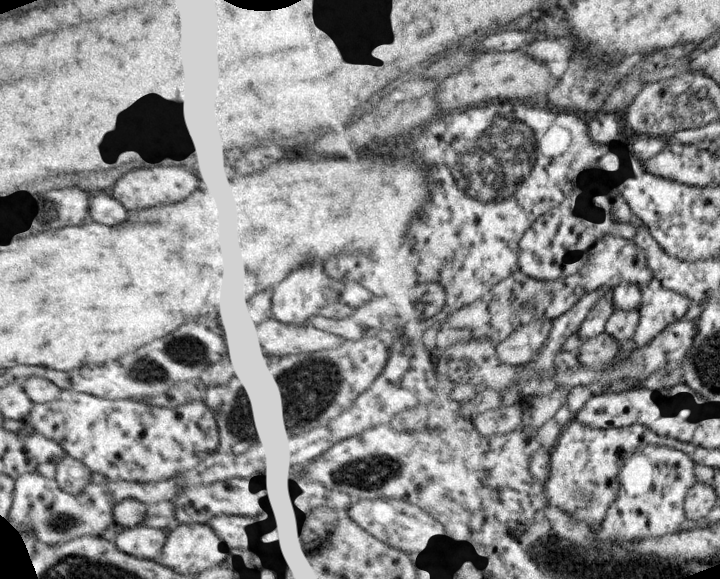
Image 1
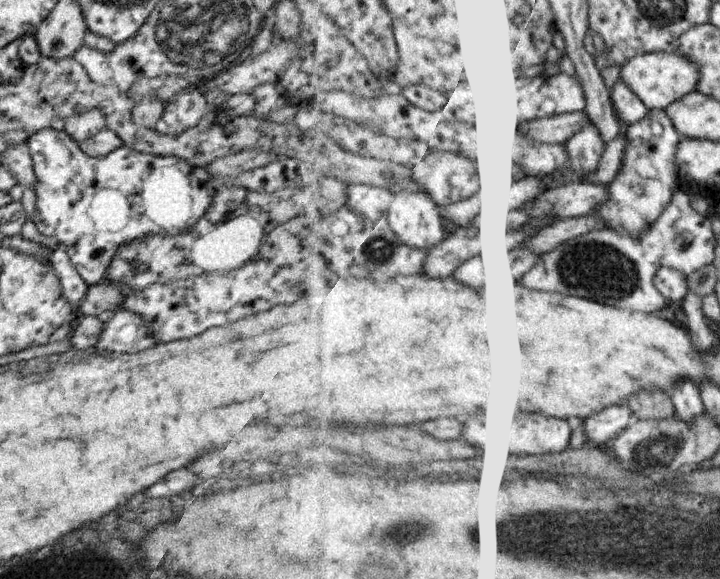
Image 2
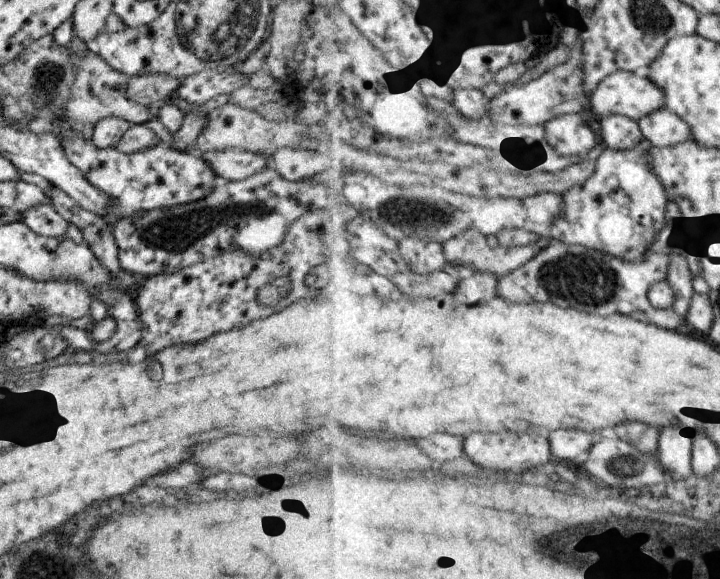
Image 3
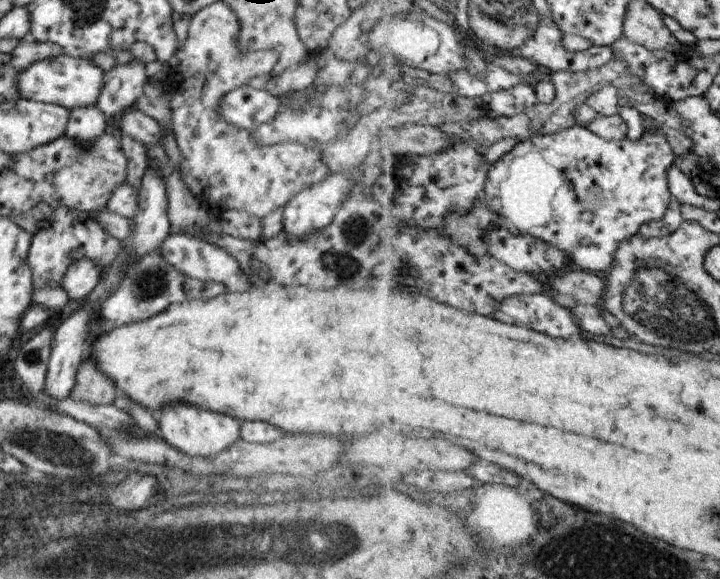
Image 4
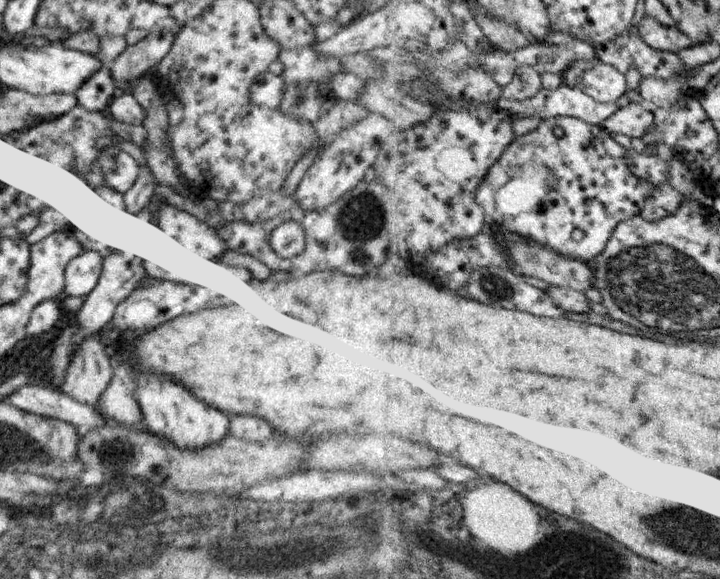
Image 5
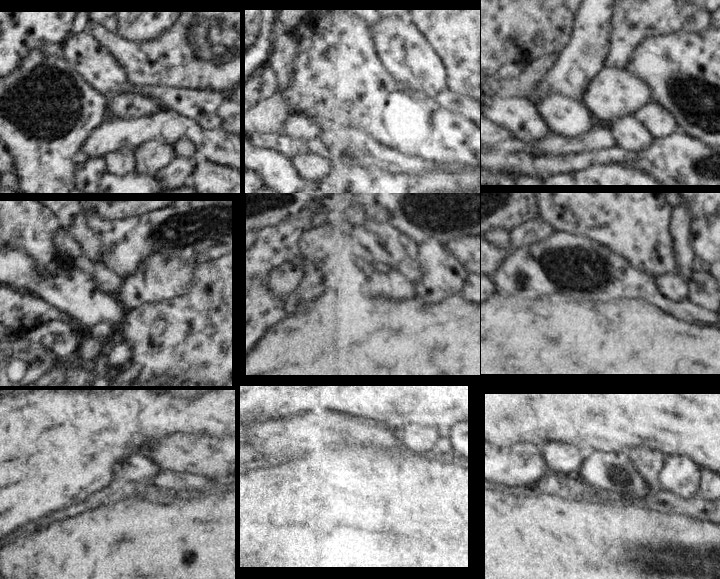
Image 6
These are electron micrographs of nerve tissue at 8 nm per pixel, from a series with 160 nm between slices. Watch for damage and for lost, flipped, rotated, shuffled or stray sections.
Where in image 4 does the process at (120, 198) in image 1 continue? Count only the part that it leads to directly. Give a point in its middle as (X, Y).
(194, 433)

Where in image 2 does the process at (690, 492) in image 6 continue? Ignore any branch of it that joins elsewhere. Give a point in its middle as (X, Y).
(687, 399)

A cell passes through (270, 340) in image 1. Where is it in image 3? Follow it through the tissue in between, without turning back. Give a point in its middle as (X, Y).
(471, 250)

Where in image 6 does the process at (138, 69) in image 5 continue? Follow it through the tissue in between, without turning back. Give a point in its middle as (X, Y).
(631, 134)

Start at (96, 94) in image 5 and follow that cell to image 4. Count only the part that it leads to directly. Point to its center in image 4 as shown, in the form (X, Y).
(83, 124)

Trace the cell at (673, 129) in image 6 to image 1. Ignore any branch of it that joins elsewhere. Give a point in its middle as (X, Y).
(141, 542)

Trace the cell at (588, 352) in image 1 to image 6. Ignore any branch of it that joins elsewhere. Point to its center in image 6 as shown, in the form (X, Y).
(150, 157)

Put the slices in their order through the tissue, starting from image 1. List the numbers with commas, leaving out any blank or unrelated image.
1, 6, 3, 2, 4, 5

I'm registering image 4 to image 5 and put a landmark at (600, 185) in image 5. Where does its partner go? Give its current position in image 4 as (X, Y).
(598, 190)

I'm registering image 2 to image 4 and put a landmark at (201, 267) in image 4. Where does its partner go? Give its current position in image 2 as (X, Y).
(536, 257)

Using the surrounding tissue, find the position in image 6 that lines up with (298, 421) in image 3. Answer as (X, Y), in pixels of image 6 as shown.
(286, 408)

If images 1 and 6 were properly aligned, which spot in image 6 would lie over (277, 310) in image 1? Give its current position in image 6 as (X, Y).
(463, 290)

